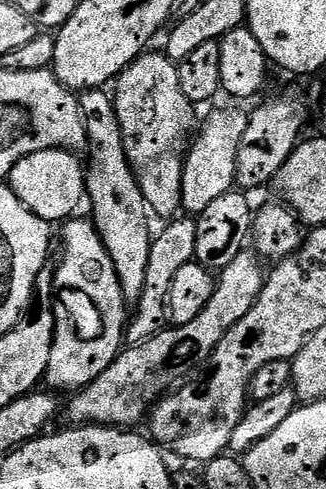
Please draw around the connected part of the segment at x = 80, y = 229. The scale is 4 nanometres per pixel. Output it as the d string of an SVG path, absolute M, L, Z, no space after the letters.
M70 219L64 225L66 228L61 240L65 243L65 249L61 252L61 261L55 264L55 334L51 362L44 378L50 389L68 394L85 388L92 380L99 378L107 366L111 366L118 352L122 351L127 327L127 301L101 235L92 219L77 219Z

